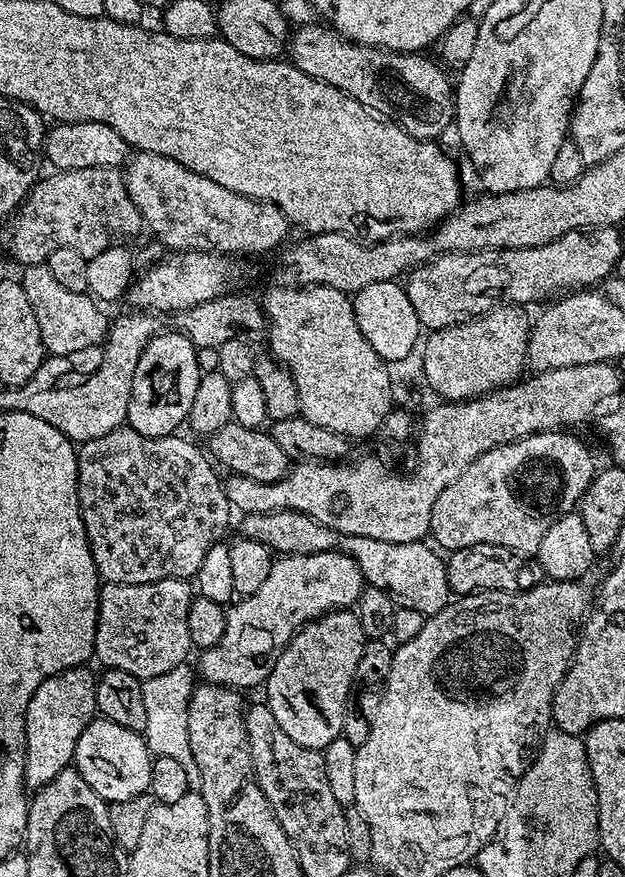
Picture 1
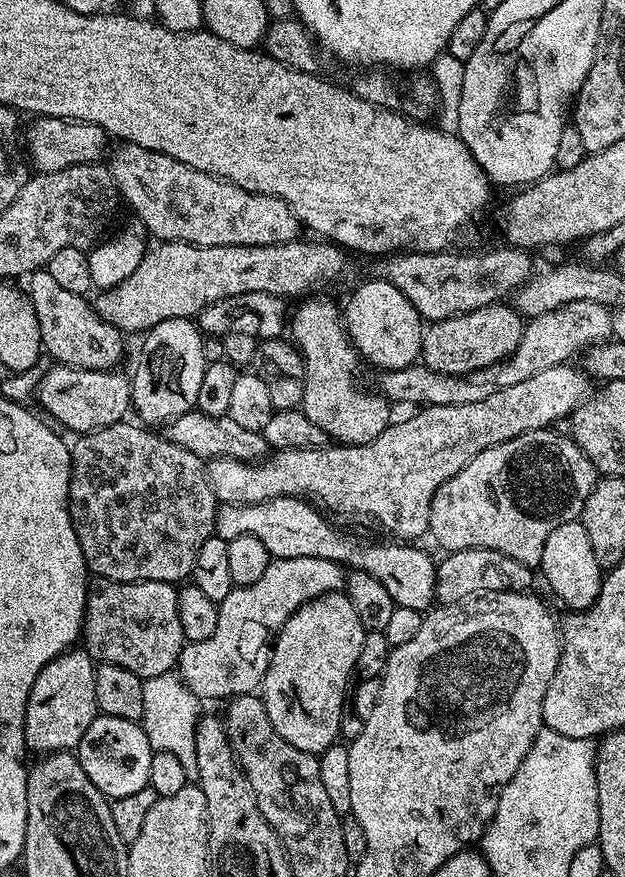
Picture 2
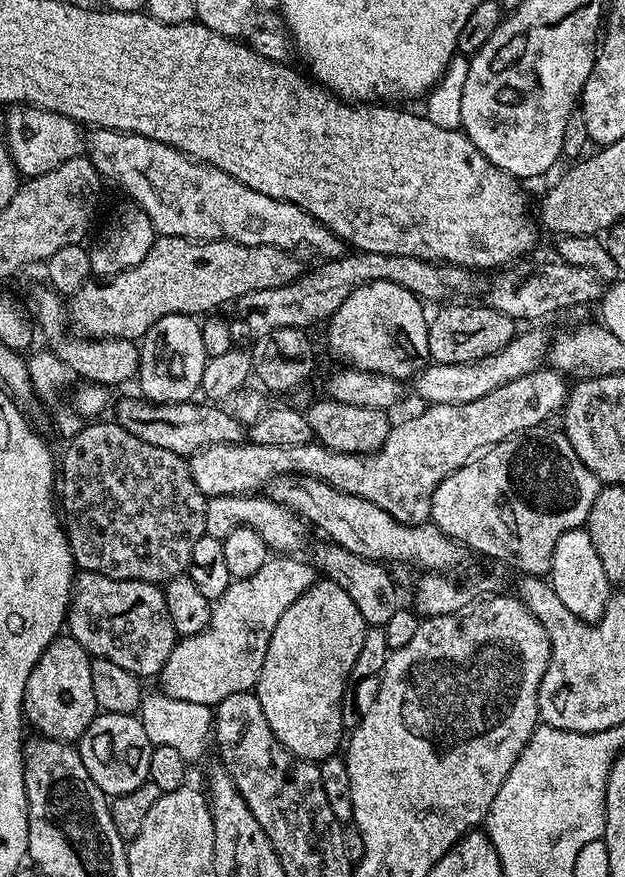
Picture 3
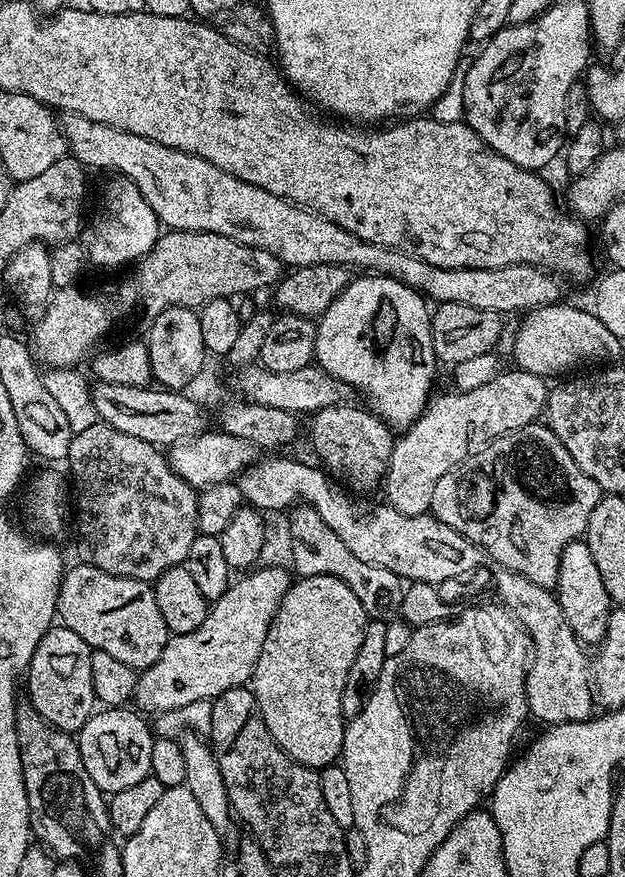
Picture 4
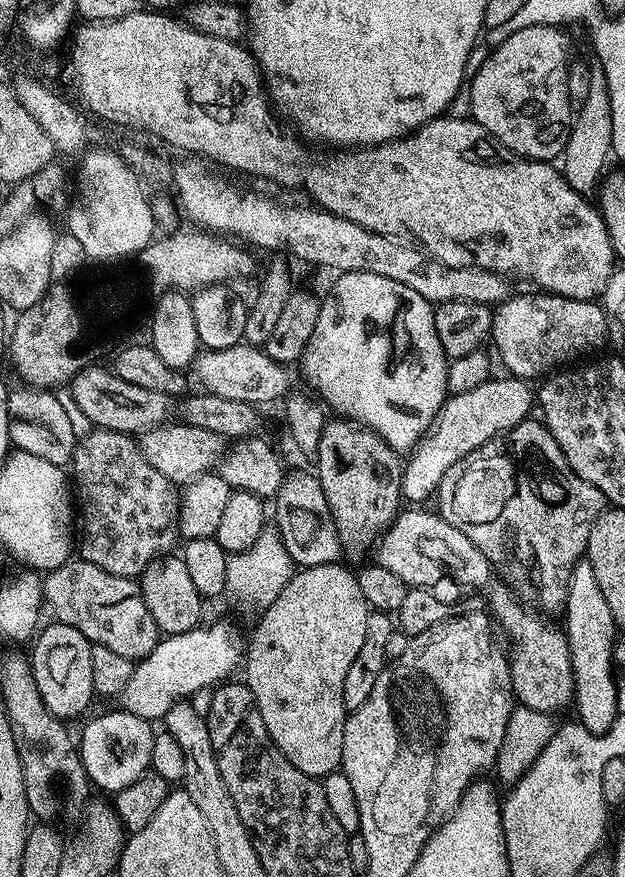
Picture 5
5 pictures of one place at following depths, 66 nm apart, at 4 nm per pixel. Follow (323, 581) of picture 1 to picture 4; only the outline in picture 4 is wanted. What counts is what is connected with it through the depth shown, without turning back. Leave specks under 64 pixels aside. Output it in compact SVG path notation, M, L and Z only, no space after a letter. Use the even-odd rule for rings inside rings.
M264 567L241 575L244 576L241 580L233 579L226 594L211 601L206 622L190 634L172 636L162 650L162 658L139 673L134 700L141 704L141 709L158 708L168 712L191 708L199 705L199 700L211 702L226 690L251 681L258 654L262 654L262 642L266 642L266 630L270 630L278 606L294 584L293 577L288 577L287 567Z

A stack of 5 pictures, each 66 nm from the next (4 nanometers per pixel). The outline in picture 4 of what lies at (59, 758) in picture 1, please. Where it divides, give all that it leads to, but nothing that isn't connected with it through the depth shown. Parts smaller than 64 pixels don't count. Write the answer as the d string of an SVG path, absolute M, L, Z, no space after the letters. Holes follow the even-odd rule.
M53 626L38 642L38 650L34 650L32 661L28 664L26 681L28 680L27 703L57 732L69 734L79 733L80 727L92 717L98 701L92 689L90 678L90 658L93 649L74 630L63 626Z

